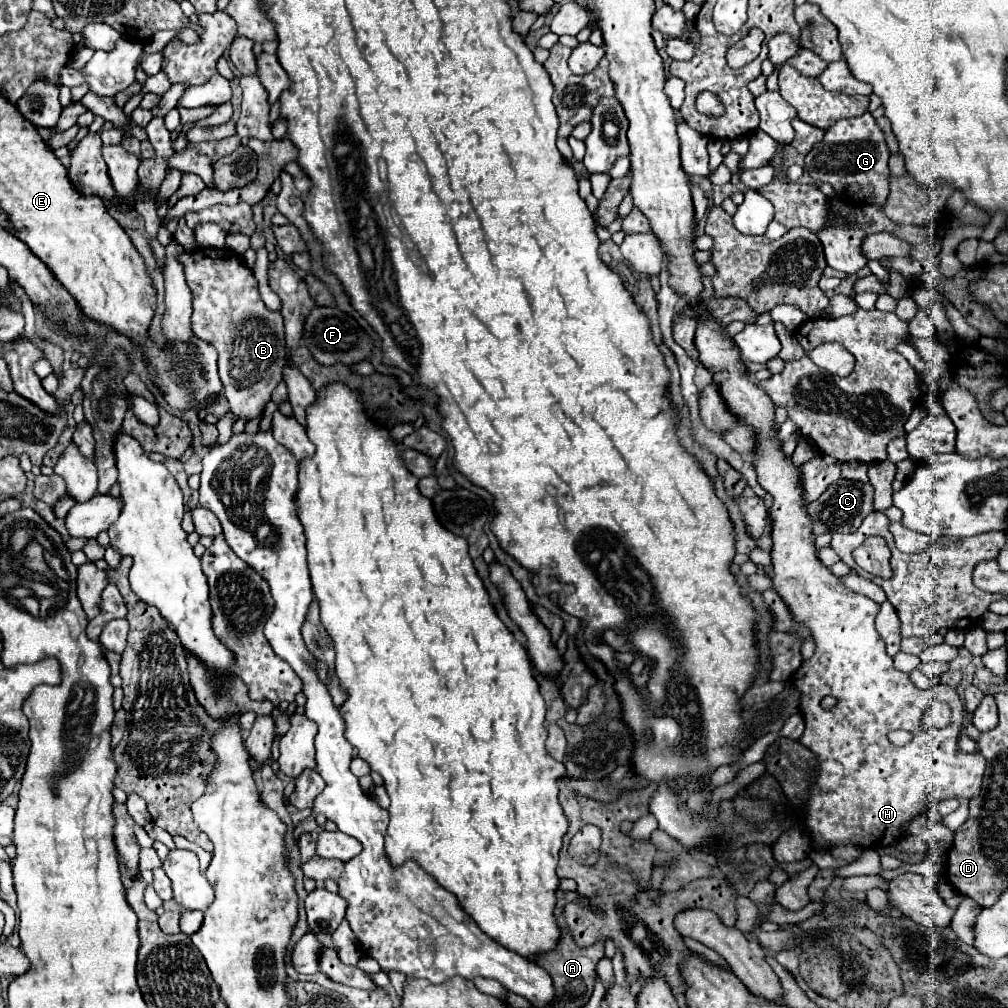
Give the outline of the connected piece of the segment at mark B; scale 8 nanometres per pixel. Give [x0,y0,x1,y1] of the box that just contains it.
[180,247,286,421]

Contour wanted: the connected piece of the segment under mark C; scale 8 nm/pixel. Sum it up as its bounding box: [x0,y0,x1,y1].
[808,479,874,537]

